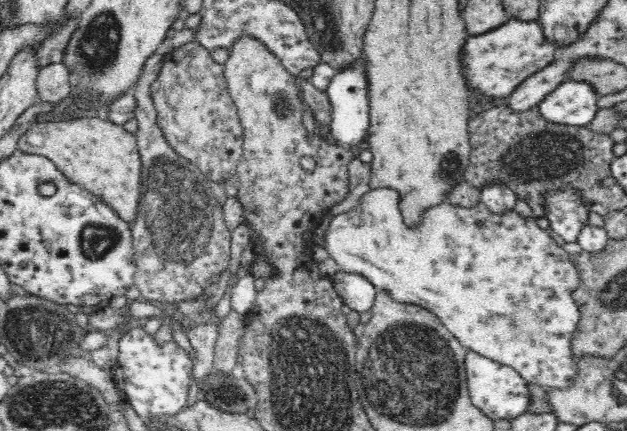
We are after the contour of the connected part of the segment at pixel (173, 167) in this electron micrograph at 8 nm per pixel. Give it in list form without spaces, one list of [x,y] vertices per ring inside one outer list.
[[[156,52],[151,54],[146,60],[145,63],[141,66],[140,74],[136,79],[136,84],[130,89],[133,91],[134,97],[134,115],[138,121],[137,131],[135,131],[137,147],[139,148],[139,153],[141,154],[142,161],[142,183],[141,183],[141,201],[139,206],[139,211],[137,211],[137,218],[130,223],[134,226],[132,229],[132,245],[134,246],[134,260],[137,267],[137,272],[134,277],[134,285],[139,288],[141,292],[141,299],[144,301],[149,301],[153,304],[164,303],[166,305],[177,305],[180,302],[185,302],[188,300],[195,300],[199,297],[205,295],[208,288],[213,285],[213,283],[219,281],[221,273],[228,269],[230,261],[230,245],[231,245],[231,233],[232,231],[226,225],[224,220],[224,215],[222,214],[222,206],[217,202],[214,196],[209,190],[209,185],[207,181],[203,178],[204,175],[196,169],[196,167],[184,157],[177,155],[175,151],[171,149],[171,146],[165,141],[162,131],[156,122],[156,110],[152,102],[152,97],[150,94],[150,83],[158,76],[158,72],[161,69],[160,59],[163,58],[163,55],[159,55]]]

